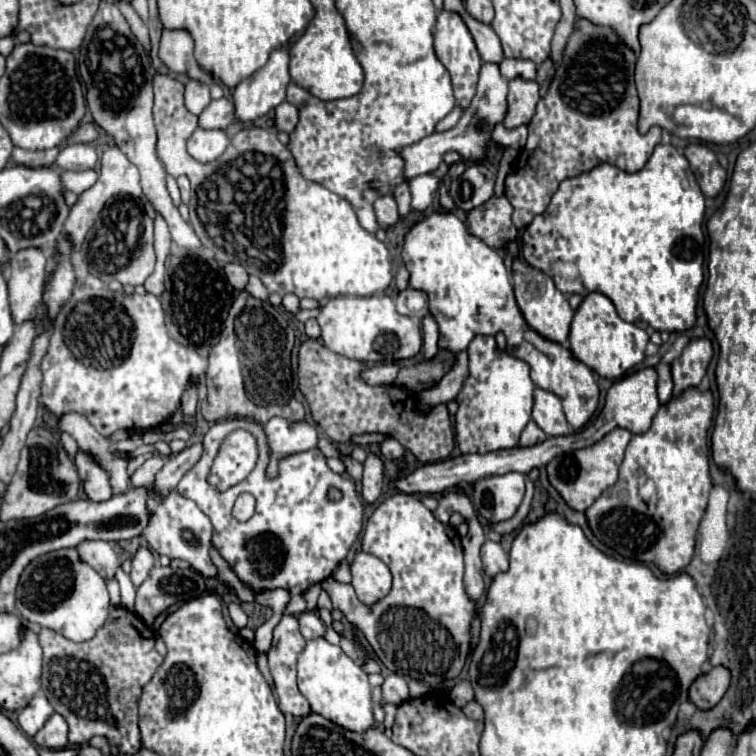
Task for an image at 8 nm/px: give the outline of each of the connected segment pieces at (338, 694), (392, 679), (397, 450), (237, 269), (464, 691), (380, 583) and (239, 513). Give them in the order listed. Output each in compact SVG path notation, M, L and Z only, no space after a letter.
M325 638L309 640L297 660L297 684L299 692L309 700L311 712L359 734L373 726L373 702L367 674L341 650L341 646L329 644Z
M389 674L389 676L385 678L385 682L383 682L381 688L383 688L381 706L385 706L385 704L397 704L397 700L399 700L397 692L405 692L405 696L409 698L409 694L407 694L407 682L405 682L403 676Z
M387 438L383 444L381 444L381 456L387 458L387 460L401 460L405 456L405 448L393 440L393 438Z
M229 262L229 264L223 264L223 270L225 270L225 276L233 288L243 288L247 284L249 274L245 272L245 268L241 264Z
M467 680L457 682L457 684L451 688L451 692L449 692L449 700L451 700L457 708L463 708L467 702L473 700L473 688L471 688L471 684L469 684Z
M357 552L351 560L351 586L365 604L373 604L383 598L391 588L391 572L385 562L367 552Z
M241 494L233 506L233 516L237 520L249 520L255 512L255 498L251 494Z

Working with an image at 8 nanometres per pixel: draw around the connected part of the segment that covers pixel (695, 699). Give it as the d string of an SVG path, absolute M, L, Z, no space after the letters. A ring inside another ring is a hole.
M723 666L713 668L711 672L699 676L691 688L689 688L689 700L699 708L699 710L711 710L713 706L719 704L723 694L727 692L731 682L729 670Z

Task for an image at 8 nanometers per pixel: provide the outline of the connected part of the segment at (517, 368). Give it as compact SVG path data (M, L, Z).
M477 336L467 350L469 378L457 396L459 410L455 414L457 446L463 454L487 454L513 448L519 442L521 430L531 420L535 384L529 378L529 364L497 350L493 336Z

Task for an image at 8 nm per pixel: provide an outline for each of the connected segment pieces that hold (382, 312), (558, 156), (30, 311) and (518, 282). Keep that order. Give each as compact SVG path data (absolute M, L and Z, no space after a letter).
M385 294L369 298L329 298L321 306L317 322L321 326L321 340L329 350L367 364L389 364L403 358L413 358L423 344L419 324L409 316L401 316L395 310L395 302Z
M581 20L579 30L573 32L567 42L563 62L553 76L547 96L539 100L537 112L529 122L529 140L521 152L521 158L517 158L513 172L505 180L505 196L513 206L513 224L519 230L523 230L537 214L547 208L561 180L589 172L603 162L613 164L625 172L637 172L645 166L645 162L653 154L653 148L661 142L661 128L653 126L645 136L637 132L639 98L635 90L633 70L635 54L621 42L621 38L613 30Z
M29 246L19 250L11 262L9 284L9 304L15 324L33 318L45 284L45 264L47 256L43 250Z
M509 248L509 254L513 256L513 286L515 286L515 298L517 298L517 306L521 308L527 324L537 330L537 334L541 334L543 338L549 338L551 342L557 344L567 344L567 336L569 336L569 324L573 320L573 310L569 308L567 296L561 294L553 280L543 274L537 268L531 268L529 264L525 264L519 258L519 252Z

